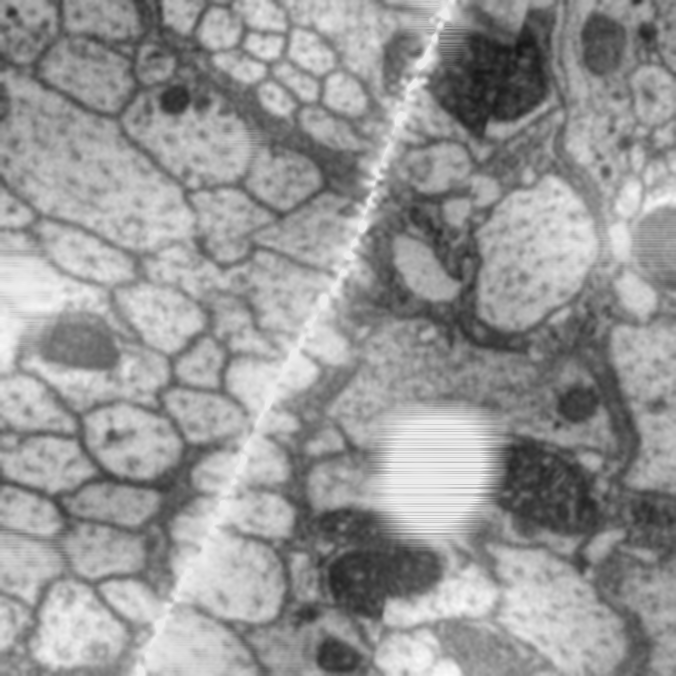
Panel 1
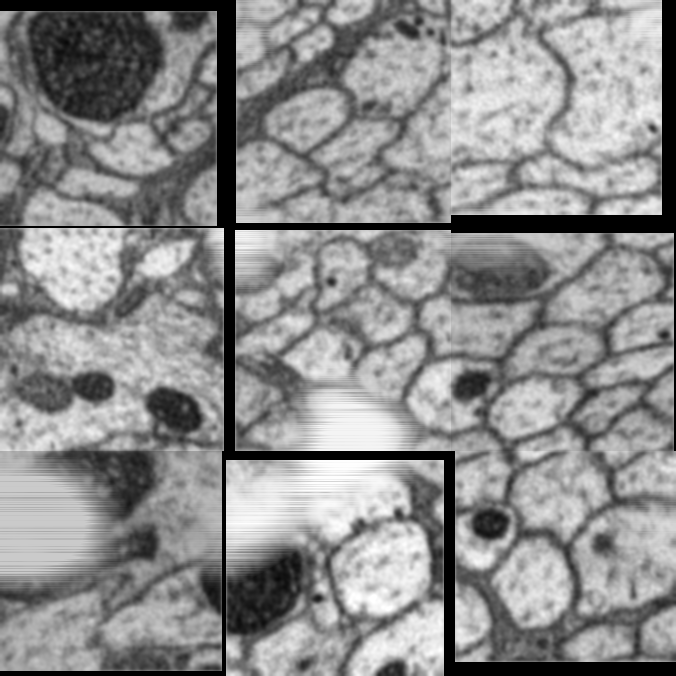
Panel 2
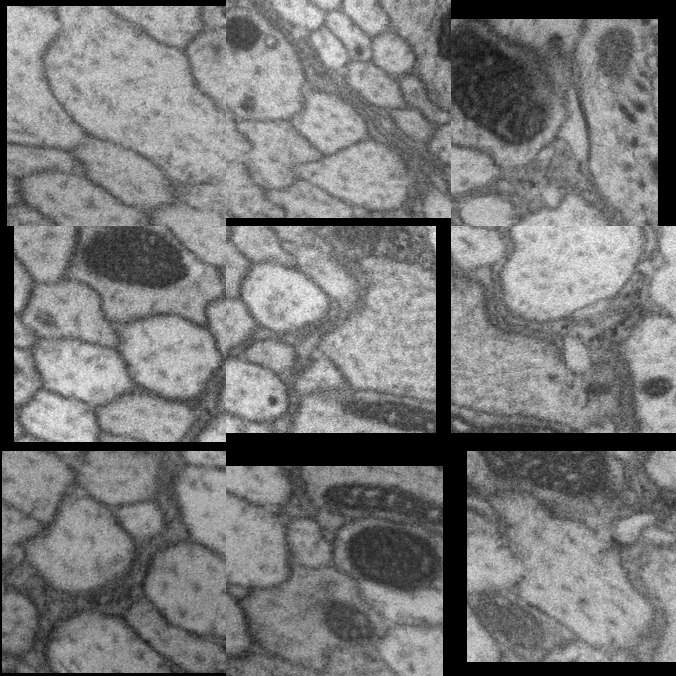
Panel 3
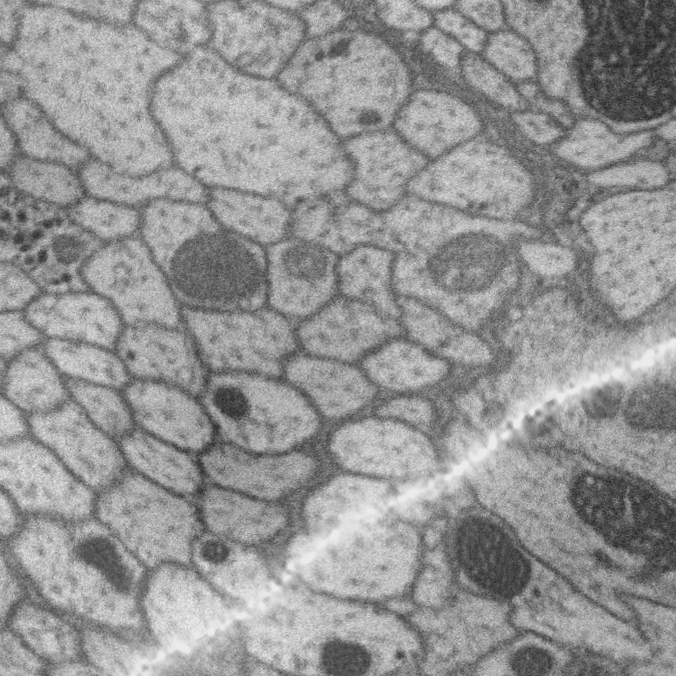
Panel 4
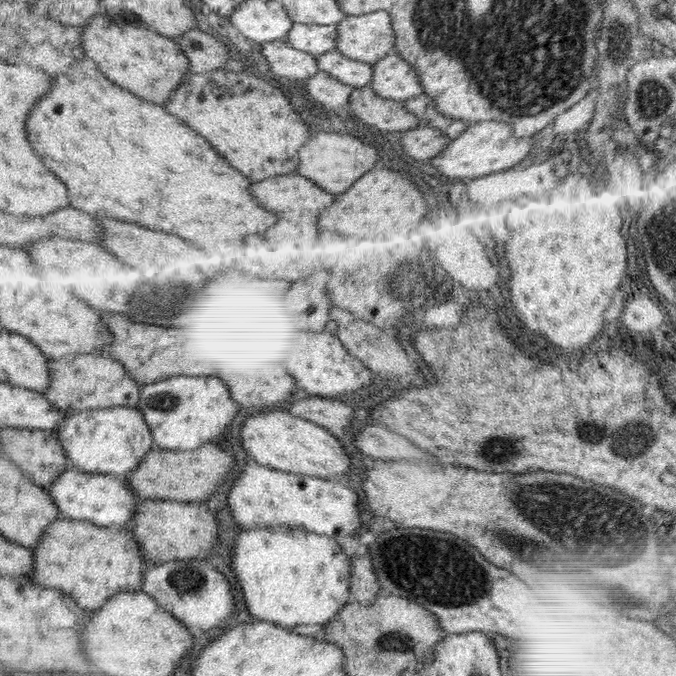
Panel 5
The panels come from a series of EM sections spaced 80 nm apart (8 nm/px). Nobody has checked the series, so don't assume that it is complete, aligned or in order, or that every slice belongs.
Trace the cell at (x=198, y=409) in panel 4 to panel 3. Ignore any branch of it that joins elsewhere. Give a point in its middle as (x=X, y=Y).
(x=98, y=375)

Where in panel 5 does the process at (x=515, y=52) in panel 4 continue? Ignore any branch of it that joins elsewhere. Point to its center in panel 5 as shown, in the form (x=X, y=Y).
(x=393, y=80)

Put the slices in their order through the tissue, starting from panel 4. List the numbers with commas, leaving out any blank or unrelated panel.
4, 2, 5, 1, 3

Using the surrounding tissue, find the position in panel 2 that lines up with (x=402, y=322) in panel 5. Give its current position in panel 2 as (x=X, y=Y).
(x=254, y=304)

